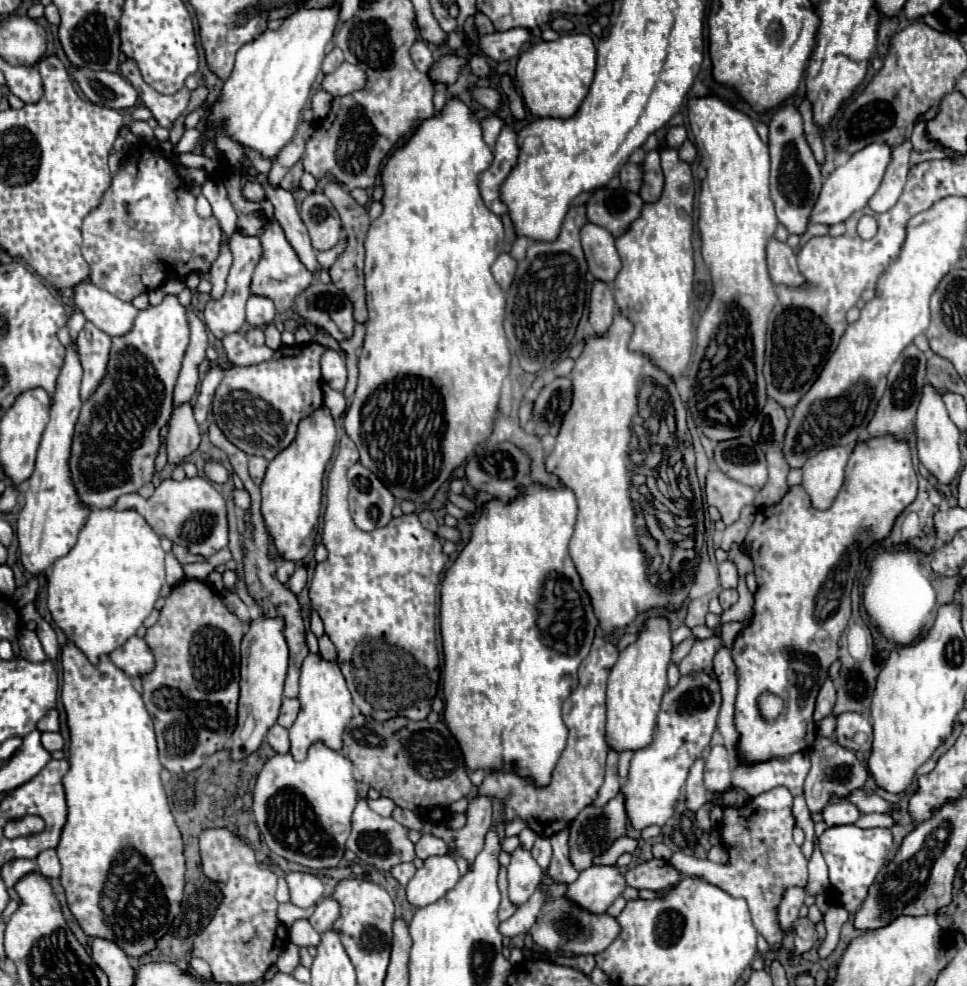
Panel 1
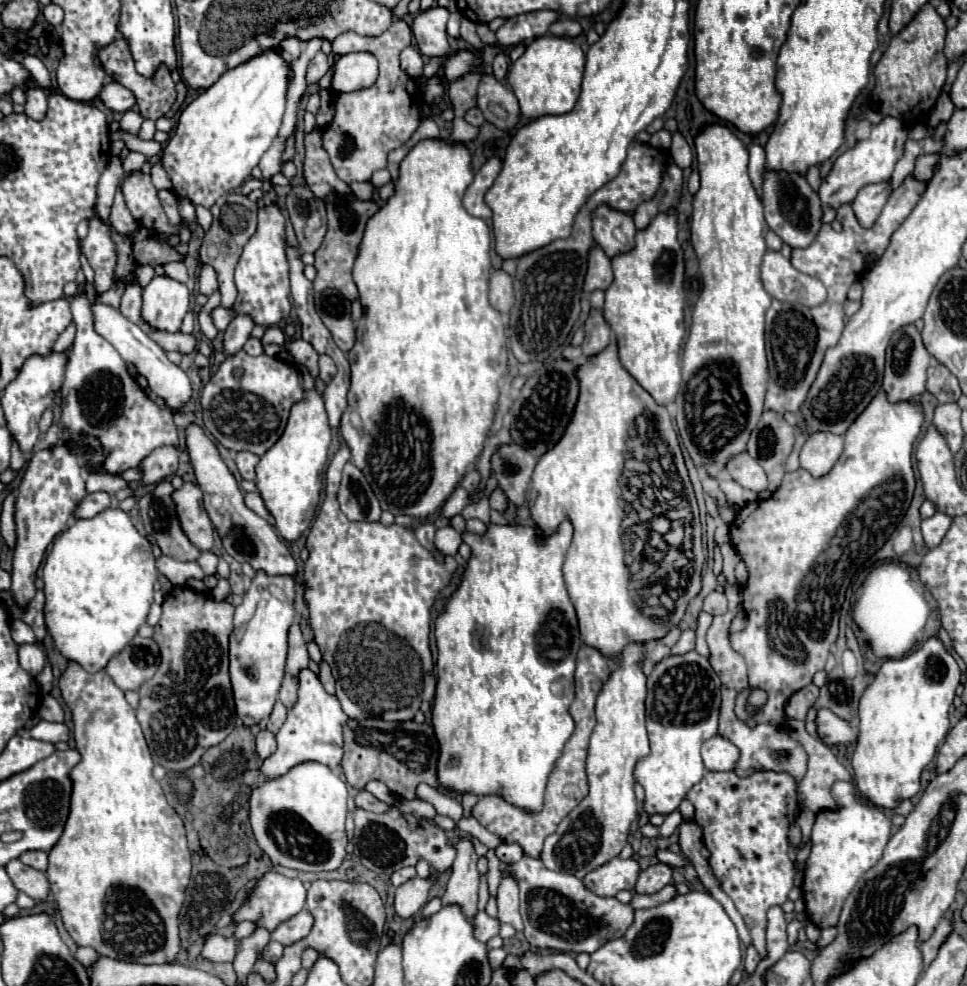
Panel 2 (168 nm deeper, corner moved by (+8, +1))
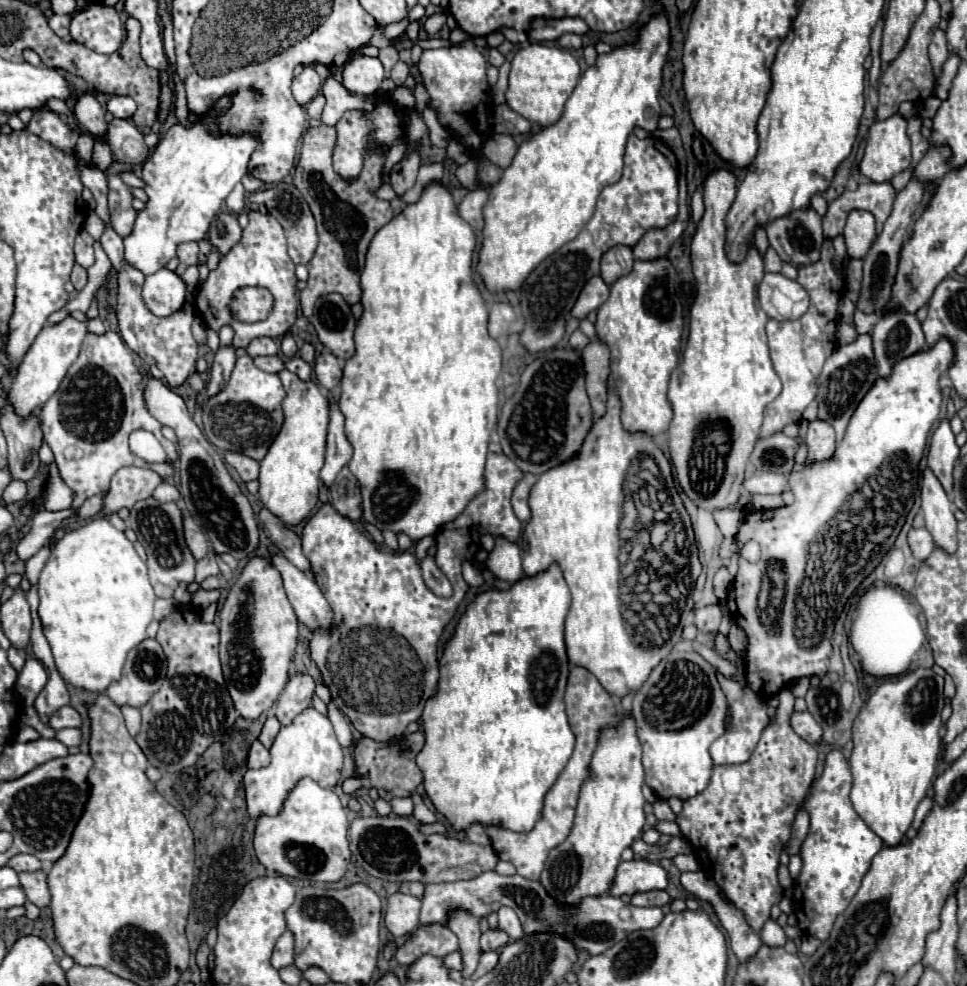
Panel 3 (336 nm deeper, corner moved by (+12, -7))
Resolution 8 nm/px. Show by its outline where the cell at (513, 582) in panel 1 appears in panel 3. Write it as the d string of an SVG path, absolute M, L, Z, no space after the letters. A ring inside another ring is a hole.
M551 566L549 570L533 576L533 578L521 578L511 590L489 590L479 594L465 610L461 616L453 640L445 646L443 656L439 658L439 682L437 682L437 692L427 700L427 706L423 710L423 728L425 728L425 746L417 756L419 768L423 770L423 786L433 802L435 810L443 814L453 830L467 830L471 824L481 824L481 826L501 826L513 832L529 832L535 822L541 818L543 810L543 798L547 790L555 784L557 776L565 768L567 760L573 754L575 746L575 736L569 728L567 714L565 714L565 704L563 704L563 694L565 694L565 684L567 684L567 674L569 674L569 662L565 654L565 640L563 640L563 622L569 612L571 604L571 592L565 584L565 578L559 570L559 566Z

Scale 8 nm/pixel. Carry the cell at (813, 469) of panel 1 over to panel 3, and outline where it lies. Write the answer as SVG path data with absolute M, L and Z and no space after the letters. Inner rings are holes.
M813 420L813 422L809 422L805 442L809 446L809 456L807 456L809 462L827 460L835 452L835 430L829 422Z

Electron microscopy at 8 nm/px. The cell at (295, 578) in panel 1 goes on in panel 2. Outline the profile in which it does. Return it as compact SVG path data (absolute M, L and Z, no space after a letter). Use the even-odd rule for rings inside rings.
M257 572L243 602L235 608L235 628L231 632L229 662L231 662L231 684L237 706L237 716L243 720L245 728L257 726L269 718L281 678L285 672L287 656L287 630L293 624L295 610L295 580L283 576L267 576Z

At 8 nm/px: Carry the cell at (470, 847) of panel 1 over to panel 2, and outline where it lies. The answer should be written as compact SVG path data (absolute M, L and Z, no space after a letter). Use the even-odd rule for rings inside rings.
M467 838L453 840L451 844L457 850L455 862L451 866L451 878L447 890L443 894L443 904L459 904L463 912L473 918L477 914L477 888L479 888L479 872L473 842Z

